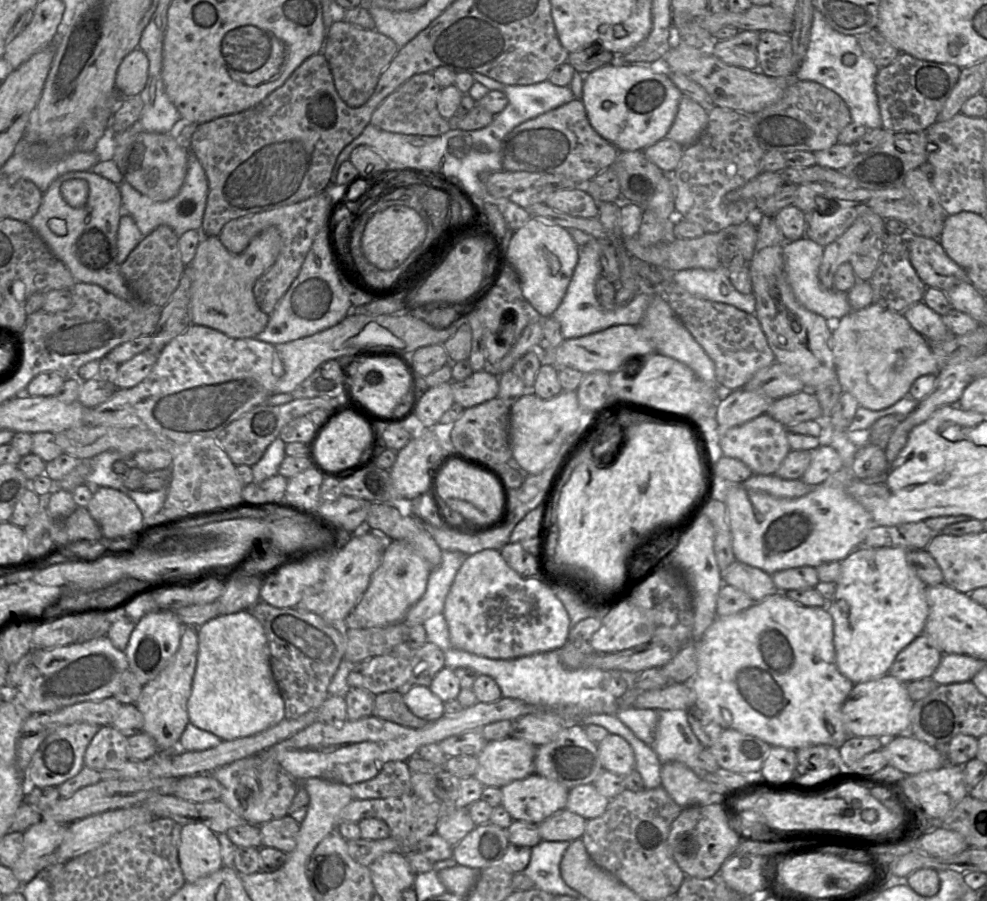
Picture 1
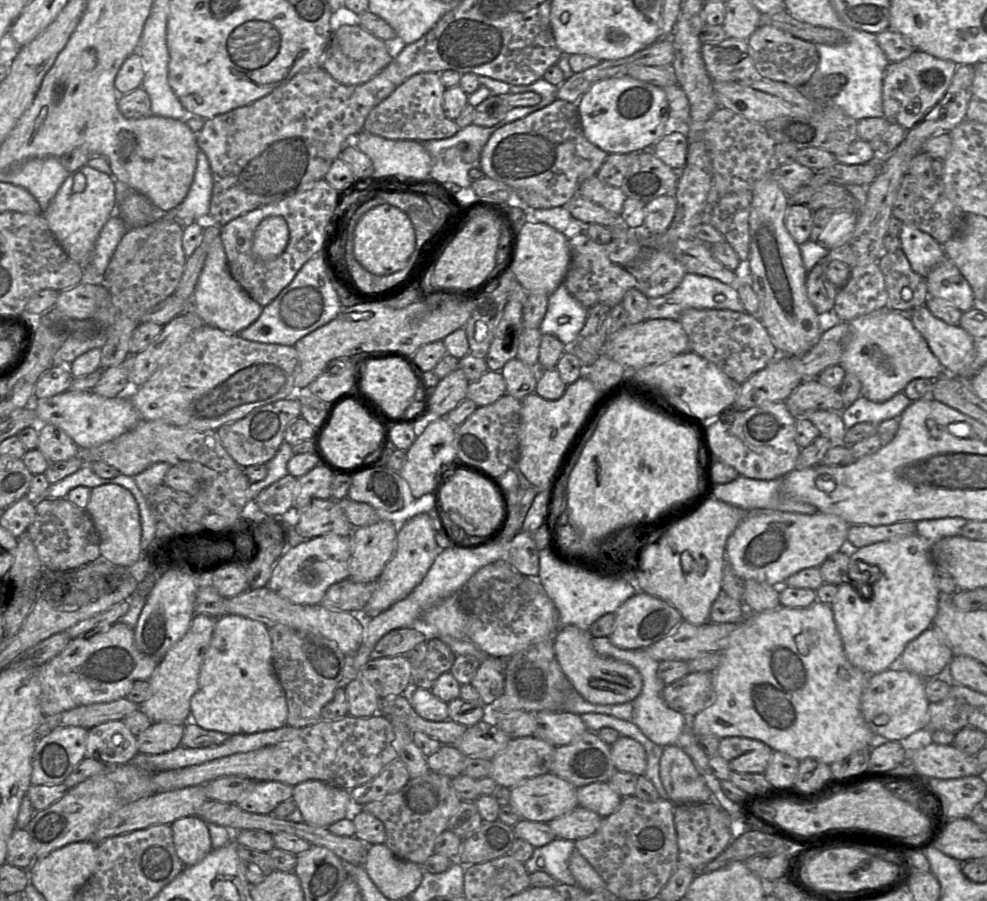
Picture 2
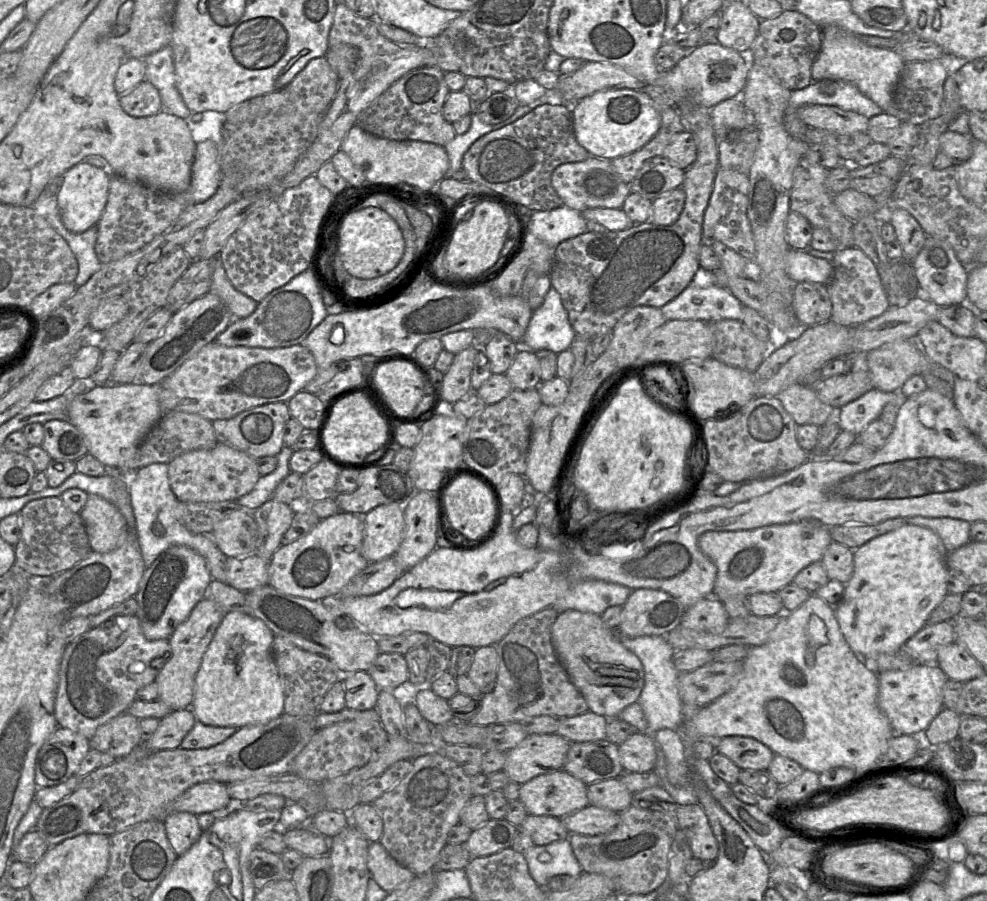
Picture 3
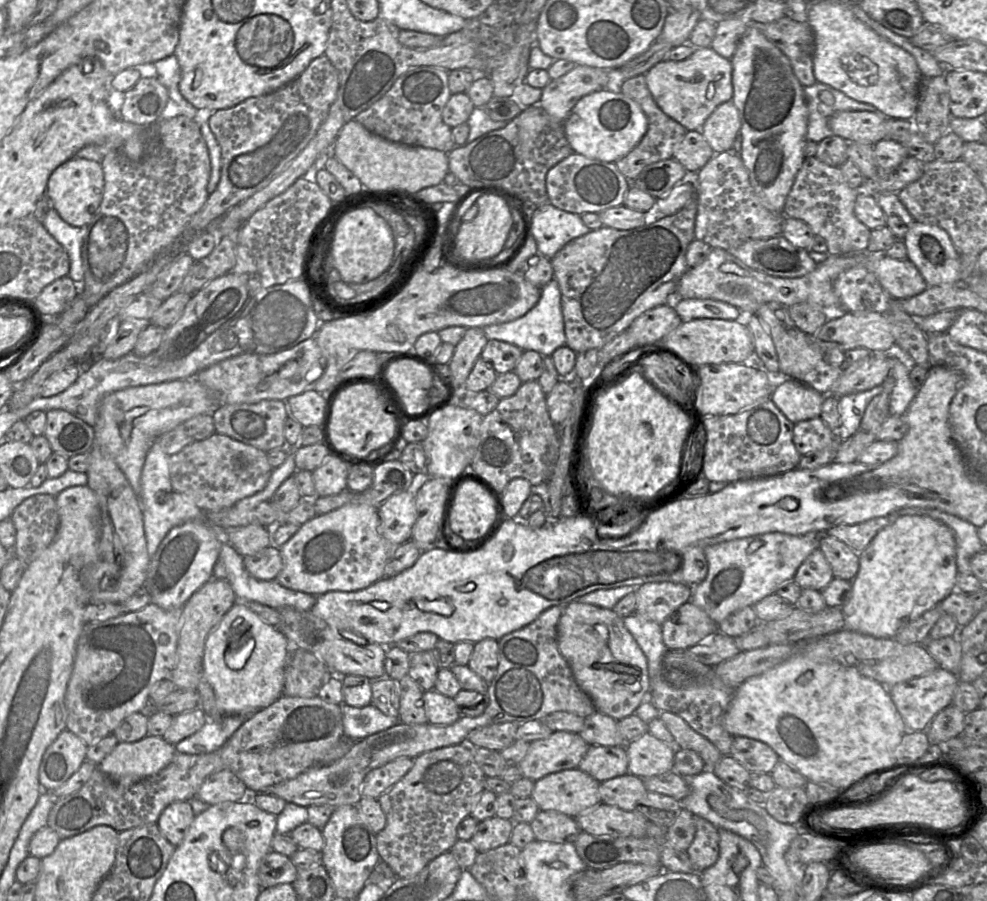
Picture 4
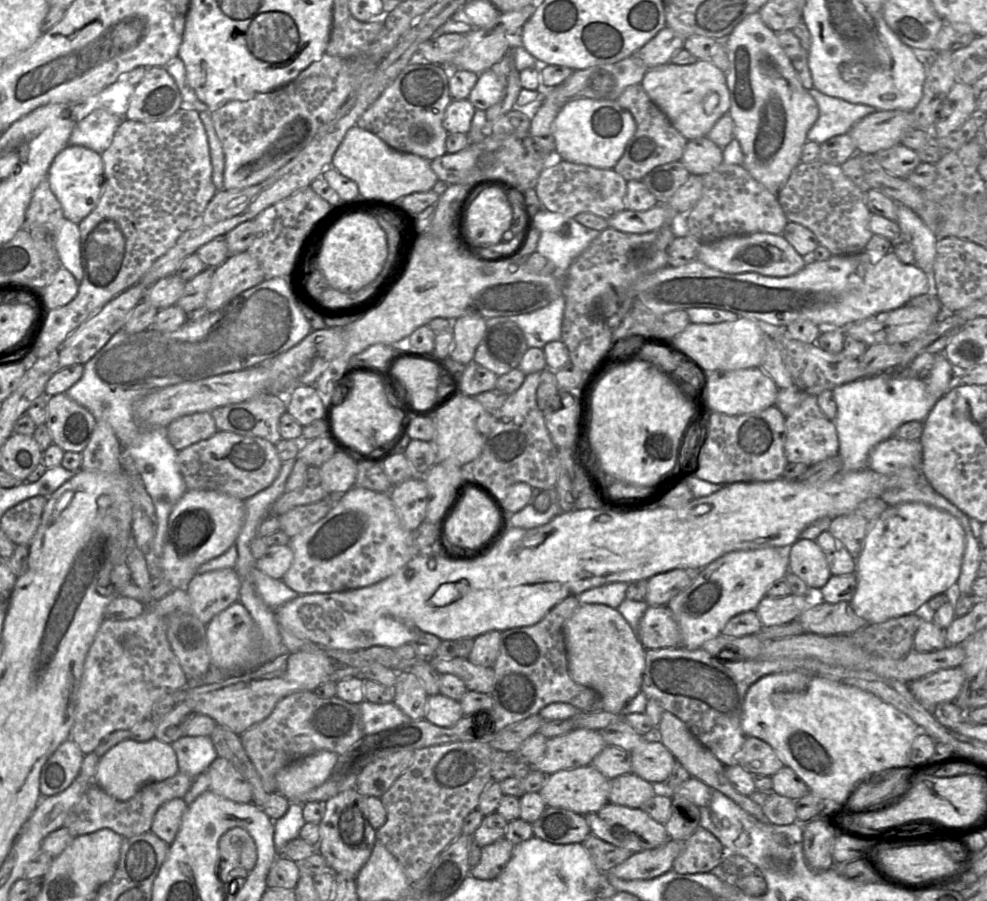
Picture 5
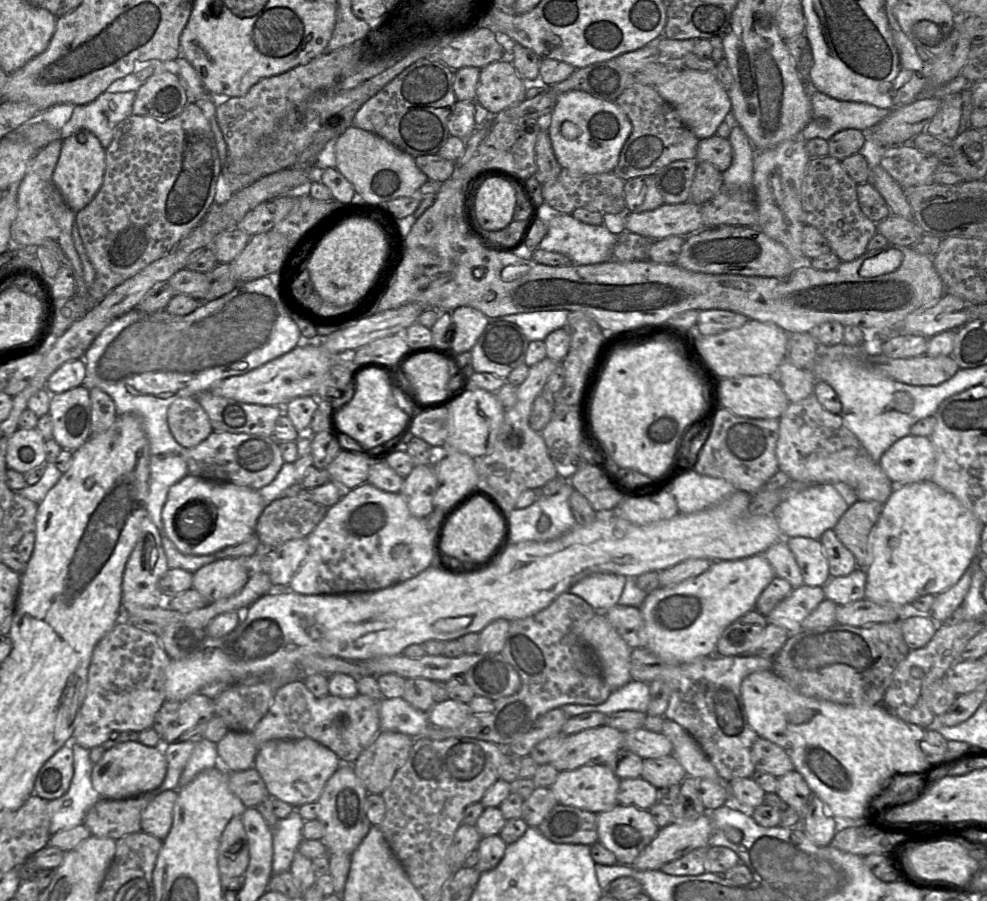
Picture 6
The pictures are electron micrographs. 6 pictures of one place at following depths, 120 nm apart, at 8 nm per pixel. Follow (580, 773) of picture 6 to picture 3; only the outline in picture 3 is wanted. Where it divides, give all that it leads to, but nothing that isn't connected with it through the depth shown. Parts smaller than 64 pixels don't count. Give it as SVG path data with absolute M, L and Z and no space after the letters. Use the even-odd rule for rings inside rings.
M563 769L521 784L519 801L528 815L562 818L589 805L587 785Z

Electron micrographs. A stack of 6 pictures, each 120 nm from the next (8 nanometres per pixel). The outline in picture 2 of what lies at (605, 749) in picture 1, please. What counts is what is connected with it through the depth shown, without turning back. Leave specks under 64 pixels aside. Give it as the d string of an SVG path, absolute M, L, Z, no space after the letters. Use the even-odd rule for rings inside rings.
M620 736L610 746L610 751L616 771L645 776L647 755L638 741L627 736Z

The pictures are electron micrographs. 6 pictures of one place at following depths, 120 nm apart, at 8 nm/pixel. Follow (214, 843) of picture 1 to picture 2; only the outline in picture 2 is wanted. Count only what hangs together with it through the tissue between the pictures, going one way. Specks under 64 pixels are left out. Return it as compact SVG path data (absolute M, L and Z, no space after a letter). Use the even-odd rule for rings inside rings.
M197 816L180 818L171 824L175 851L185 867L200 863L212 850L207 822Z

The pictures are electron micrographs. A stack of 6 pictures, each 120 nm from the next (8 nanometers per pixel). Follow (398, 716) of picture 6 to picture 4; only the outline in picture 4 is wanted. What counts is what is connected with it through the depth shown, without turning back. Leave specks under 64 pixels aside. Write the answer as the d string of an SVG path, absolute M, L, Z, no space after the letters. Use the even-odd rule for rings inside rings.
M342 703L341 710L344 737L353 741L359 741L401 723L399 717L387 716L372 704L358 708Z

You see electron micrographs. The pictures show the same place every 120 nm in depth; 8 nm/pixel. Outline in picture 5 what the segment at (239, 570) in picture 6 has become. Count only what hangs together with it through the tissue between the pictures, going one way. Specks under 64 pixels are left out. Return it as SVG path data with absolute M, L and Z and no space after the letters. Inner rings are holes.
M224 568L196 574L187 587L191 600L190 614L207 625L217 614L239 601L241 579L235 568Z

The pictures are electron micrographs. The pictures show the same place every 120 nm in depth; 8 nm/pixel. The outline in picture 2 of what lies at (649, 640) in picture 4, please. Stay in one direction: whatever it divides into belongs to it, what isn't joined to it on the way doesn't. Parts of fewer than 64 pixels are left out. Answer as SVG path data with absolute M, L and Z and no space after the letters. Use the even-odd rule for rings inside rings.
M609 637L592 638L594 650L603 657L628 663L635 667L642 677L642 690L631 702L633 705L633 722L642 733L660 747L676 744L679 736L688 728L689 719L685 715L671 709L666 705L662 697L662 691L666 686L658 677L659 662L653 659L645 649L621 649L613 645Z

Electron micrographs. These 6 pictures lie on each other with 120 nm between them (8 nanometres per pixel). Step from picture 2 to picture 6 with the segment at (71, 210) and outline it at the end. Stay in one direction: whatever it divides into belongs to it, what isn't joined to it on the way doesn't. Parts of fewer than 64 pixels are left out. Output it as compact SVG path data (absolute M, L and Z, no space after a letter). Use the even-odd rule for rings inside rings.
M80 130L62 140L60 156L53 172L53 182L66 204L75 213L88 205L100 189L105 167L105 148L92 132Z

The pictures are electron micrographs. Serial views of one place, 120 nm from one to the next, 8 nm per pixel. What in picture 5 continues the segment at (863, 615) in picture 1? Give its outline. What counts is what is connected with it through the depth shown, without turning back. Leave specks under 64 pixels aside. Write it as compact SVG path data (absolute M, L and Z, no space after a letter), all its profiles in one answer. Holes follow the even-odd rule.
M907 502L897 504L894 506L889 506L880 515L878 520L873 524L873 526L868 531L863 550L856 559L855 575L857 578L857 587L854 596L850 601L854 612L858 616L866 620L868 624L882 623L891 618L908 615L912 613L923 613L925 604L932 597L944 593L951 593L951 595L953 595L953 590L960 576L964 550L965 550L965 531L960 522L948 512L939 510L926 504L915 502Z

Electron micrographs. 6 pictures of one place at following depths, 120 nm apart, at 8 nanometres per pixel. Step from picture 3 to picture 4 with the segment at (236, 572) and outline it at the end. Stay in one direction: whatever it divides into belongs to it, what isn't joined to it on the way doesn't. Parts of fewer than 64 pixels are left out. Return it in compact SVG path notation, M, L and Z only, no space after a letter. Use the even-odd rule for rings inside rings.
M269 545L258 553L244 556L246 571L258 580L275 580L283 567L280 548Z

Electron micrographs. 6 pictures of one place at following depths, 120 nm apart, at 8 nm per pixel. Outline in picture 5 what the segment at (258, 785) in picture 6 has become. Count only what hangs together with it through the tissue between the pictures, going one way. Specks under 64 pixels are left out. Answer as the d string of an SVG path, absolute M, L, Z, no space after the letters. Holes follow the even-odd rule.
M218 757L207 768L210 778L209 790L238 803L251 803L253 792L247 779L227 759Z

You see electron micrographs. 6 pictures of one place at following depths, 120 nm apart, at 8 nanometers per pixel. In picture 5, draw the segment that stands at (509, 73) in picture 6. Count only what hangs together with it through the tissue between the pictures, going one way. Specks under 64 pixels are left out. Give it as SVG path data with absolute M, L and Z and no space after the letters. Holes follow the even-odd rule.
M488 69L478 75L478 80L467 99L476 109L486 111L502 98L504 90L499 76L492 69Z

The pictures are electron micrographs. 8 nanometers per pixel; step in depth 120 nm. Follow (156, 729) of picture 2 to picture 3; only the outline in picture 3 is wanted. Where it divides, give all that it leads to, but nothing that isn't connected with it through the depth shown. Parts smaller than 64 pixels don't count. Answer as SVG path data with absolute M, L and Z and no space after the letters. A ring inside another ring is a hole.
M191 708L172 711L160 720L157 730L144 744L150 751L176 749L195 723Z

